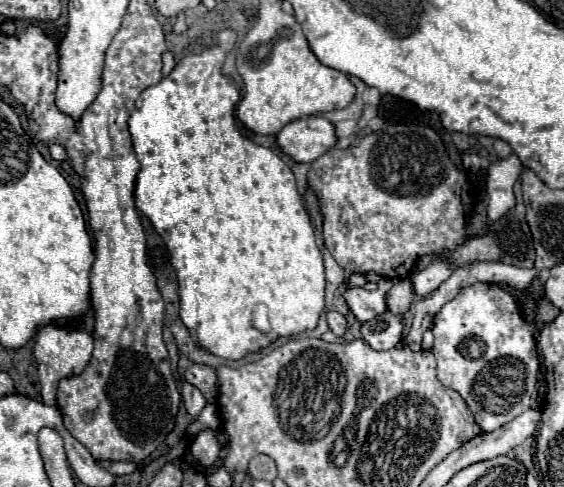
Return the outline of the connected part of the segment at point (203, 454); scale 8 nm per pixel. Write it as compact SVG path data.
M203 430L195 436L193 440L193 446L191 446L191 452L195 458L199 458L201 466L207 468L211 466L217 458L219 458L219 452L221 452L221 446L215 438L215 432L213 430Z

